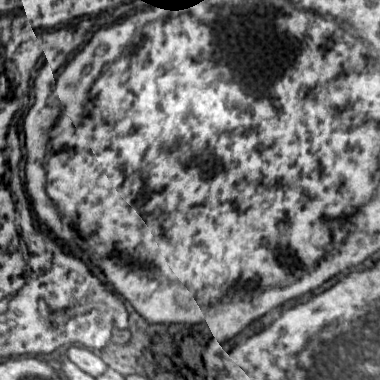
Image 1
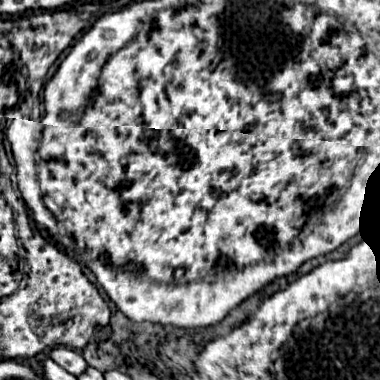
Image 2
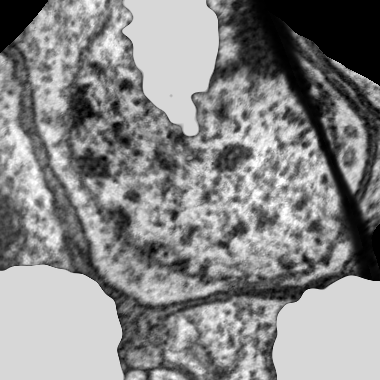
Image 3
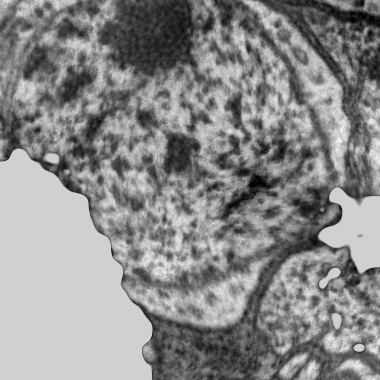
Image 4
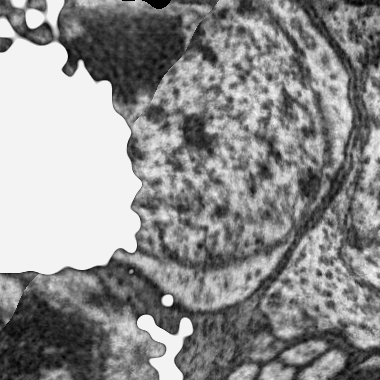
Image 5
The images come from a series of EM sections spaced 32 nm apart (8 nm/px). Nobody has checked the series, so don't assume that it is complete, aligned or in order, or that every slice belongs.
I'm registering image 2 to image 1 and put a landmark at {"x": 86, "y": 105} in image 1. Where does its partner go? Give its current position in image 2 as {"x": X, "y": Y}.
{"x": 91, "y": 93}

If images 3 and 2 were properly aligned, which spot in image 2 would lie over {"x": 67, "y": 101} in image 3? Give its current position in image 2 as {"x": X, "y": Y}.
{"x": 329, "y": 208}

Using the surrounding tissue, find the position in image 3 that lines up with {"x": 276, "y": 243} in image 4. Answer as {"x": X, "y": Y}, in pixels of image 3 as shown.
{"x": 245, "y": 278}

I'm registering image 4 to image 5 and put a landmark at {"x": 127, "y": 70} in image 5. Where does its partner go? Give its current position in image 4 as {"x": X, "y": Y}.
{"x": 148, "y": 44}

